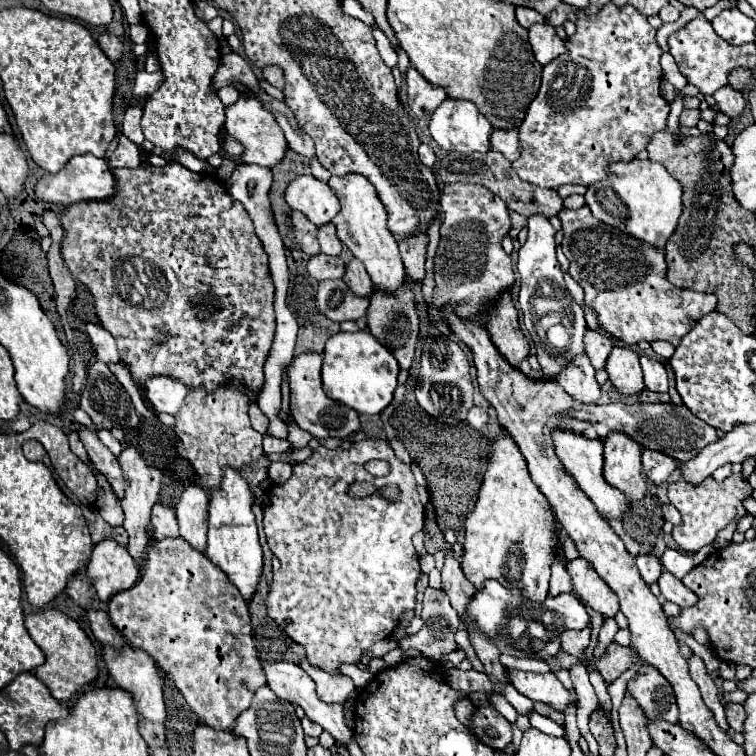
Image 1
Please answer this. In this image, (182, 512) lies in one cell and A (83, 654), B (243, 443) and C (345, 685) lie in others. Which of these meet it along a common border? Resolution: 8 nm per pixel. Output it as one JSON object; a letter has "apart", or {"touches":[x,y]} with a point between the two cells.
{"A":"apart","B":{"touches":[203,486]},"C":"apart"}

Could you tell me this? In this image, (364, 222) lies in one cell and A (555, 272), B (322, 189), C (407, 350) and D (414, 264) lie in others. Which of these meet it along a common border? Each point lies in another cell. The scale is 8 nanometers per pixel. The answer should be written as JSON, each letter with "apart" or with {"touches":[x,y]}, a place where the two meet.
{"A":"apart","B":{"touches":[337,198]},"C":{"touches":[389,292]},"D":{"touches":[401,257]}}

